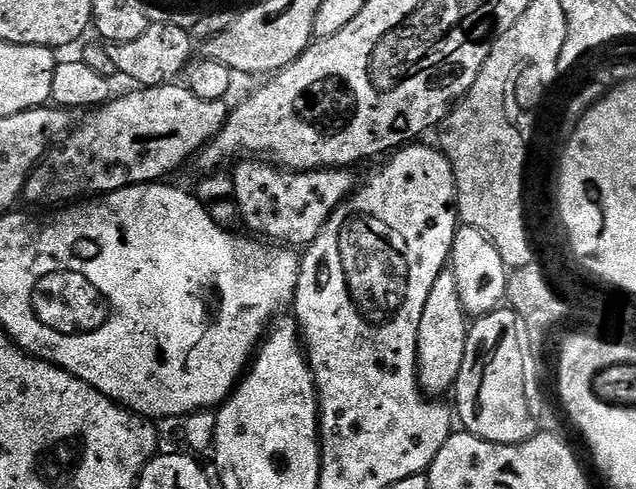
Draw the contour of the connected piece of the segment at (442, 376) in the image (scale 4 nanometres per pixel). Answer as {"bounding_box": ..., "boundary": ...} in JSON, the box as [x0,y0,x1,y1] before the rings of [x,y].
{"bounding_box":[418,270,468,397],"boundary":[[[444,270],[428,293],[418,330],[418,383],[427,396],[442,397],[458,380],[460,365],[464,365],[467,330],[468,316],[460,301],[460,289],[456,289],[456,277],[453,270]]]}

